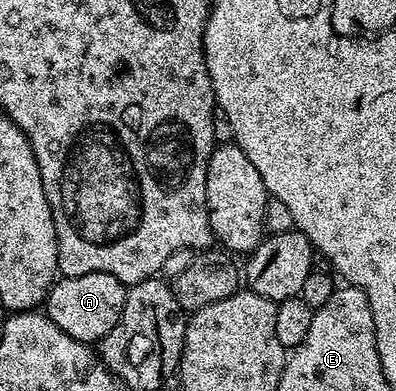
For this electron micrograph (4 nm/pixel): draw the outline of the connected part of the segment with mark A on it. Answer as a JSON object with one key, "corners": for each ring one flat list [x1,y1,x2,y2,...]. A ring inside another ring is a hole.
{"corners":[[94,272,84,276,63,276,56,279,45,301,45,314,74,340,98,342,121,318,127,288,113,274]]}

